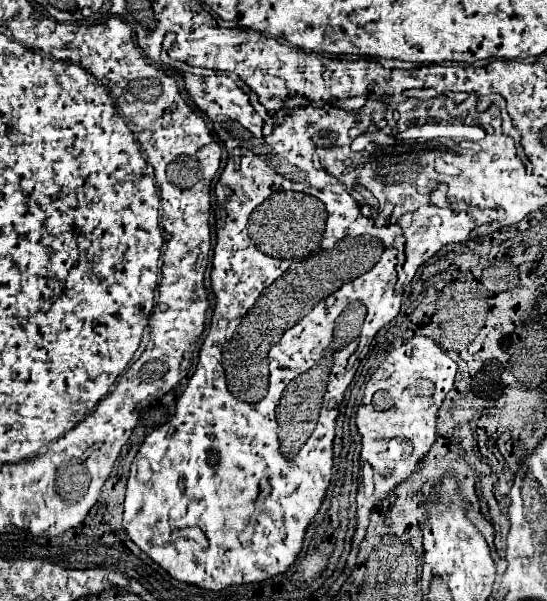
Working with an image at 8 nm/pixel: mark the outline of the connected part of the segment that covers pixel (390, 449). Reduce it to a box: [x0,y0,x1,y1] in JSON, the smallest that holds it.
[344,337,458,577]

